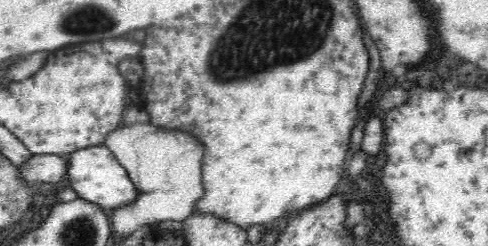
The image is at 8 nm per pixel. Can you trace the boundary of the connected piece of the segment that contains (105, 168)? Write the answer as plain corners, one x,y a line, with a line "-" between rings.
105,145
87,147
86,149
75,151
69,154
69,167
65,177
69,178
69,187
74,189
79,198
93,202
102,208
121,207
137,199
140,191
135,188
127,170
117,161
113,152
109,151

